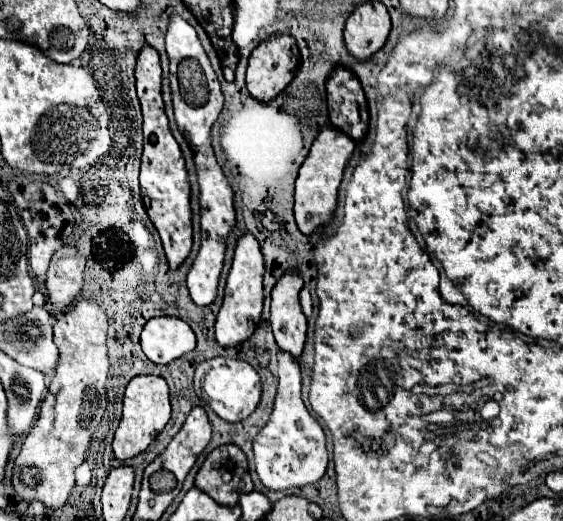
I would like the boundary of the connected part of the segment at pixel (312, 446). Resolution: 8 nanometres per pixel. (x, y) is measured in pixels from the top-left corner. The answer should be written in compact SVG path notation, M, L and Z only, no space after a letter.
M279 352L279 386L275 396L275 408L271 420L253 440L255 450L255 468L261 478L261 484L269 490L287 490L303 488L315 484L323 478L327 470L327 450L325 450L325 432L317 420L307 412L301 400L301 372L297 360L289 354Z

